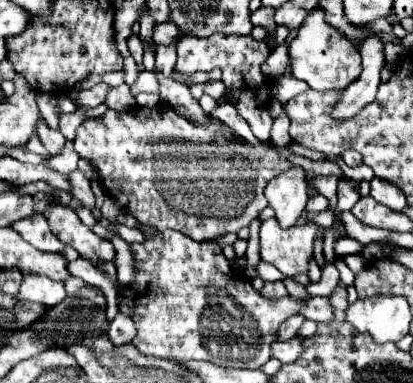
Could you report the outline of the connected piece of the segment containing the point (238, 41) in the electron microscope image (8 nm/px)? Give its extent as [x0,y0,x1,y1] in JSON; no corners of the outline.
[175,34,273,142]

